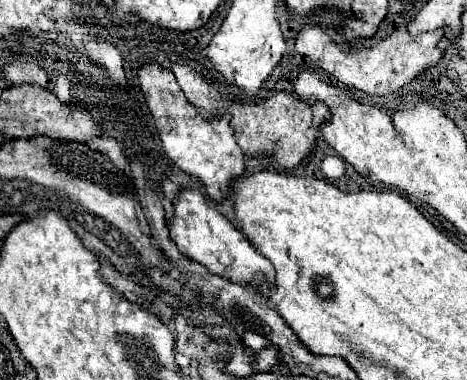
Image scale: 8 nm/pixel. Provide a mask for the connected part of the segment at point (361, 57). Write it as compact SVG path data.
M303 26L303 30L297 34L295 50L301 56L311 58L317 66L335 76L345 86L353 86L371 96L387 96L409 84L415 76L419 76L421 72L425 72L441 60L443 50L437 48L441 38L443 32L429 32L411 40L411 36L407 36L407 30L401 28L399 32L393 32L391 36L375 44L373 48L343 52L337 44L333 44L333 32L329 28L325 30L321 26Z

